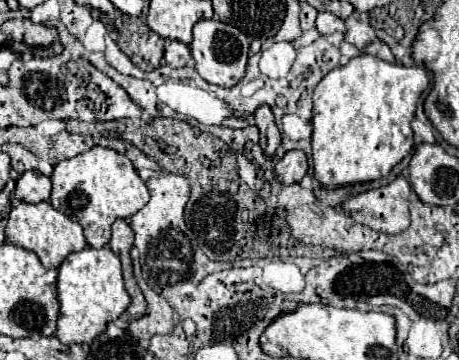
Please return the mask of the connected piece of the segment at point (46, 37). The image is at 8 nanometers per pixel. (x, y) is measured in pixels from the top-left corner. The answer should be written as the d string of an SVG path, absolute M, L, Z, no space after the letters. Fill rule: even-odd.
M23 19L23 43L27 45L51 45L57 39L57 29L49 25L35 25L31 19Z

